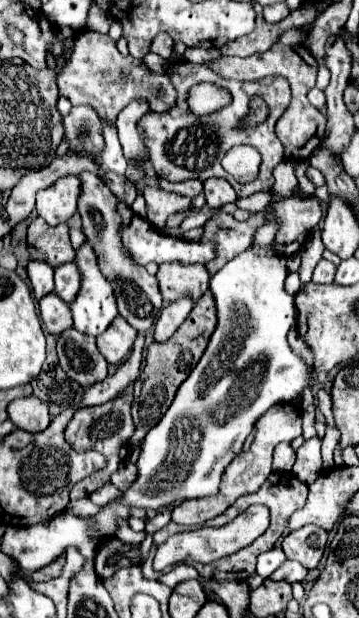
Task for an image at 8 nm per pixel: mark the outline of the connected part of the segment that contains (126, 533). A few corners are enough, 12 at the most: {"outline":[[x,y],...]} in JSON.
{"outline":[[119,521],[117,537],[125,545],[139,545],[145,533],[135,533]]}

